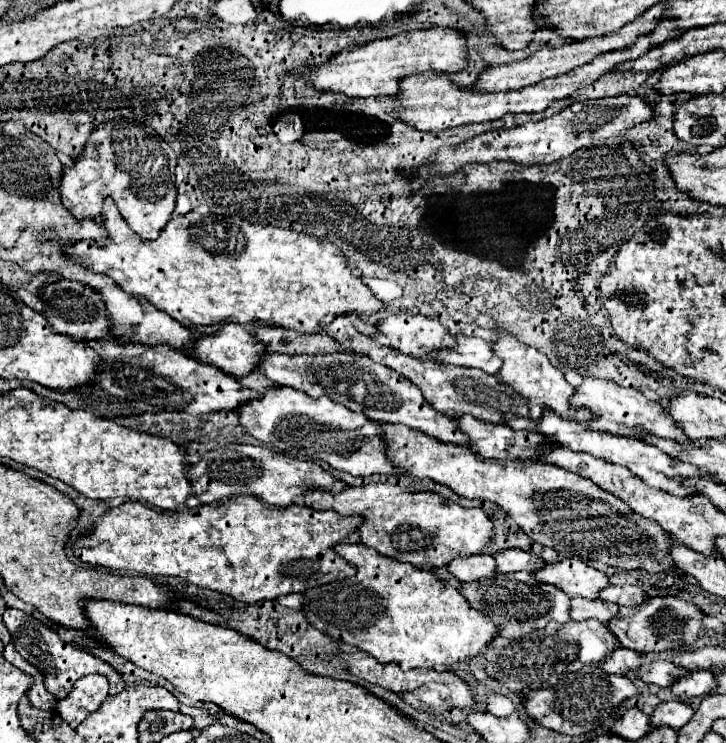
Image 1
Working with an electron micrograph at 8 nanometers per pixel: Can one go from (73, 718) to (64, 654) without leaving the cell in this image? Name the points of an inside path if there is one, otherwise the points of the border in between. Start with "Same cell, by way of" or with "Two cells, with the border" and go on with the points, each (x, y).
Two cells, with the border (57, 701), (68, 697), (76, 681), (89, 674), (100, 674), (107, 677), (109, 696)

